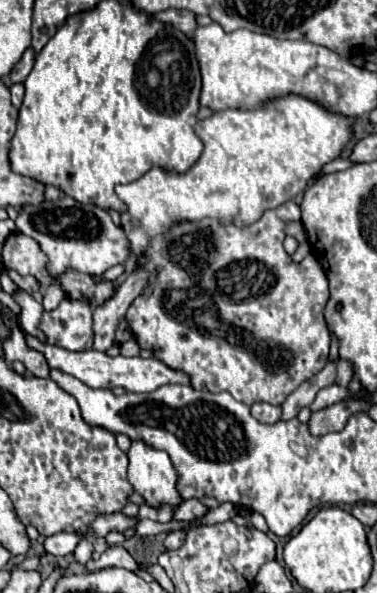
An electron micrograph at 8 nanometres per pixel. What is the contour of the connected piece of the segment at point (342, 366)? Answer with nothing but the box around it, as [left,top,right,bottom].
[335,360,353,386]

